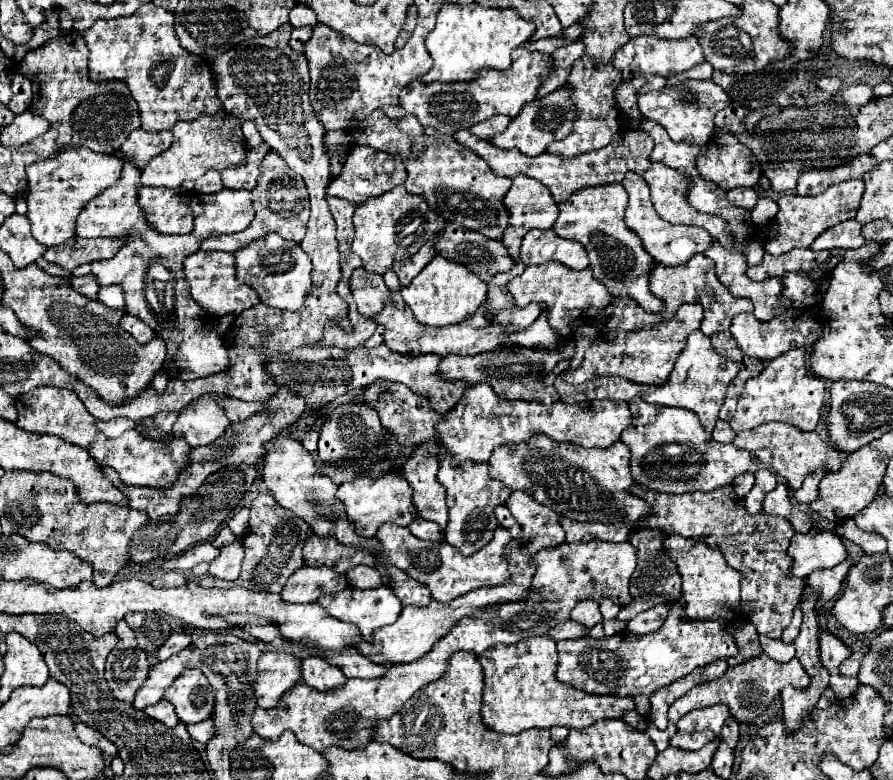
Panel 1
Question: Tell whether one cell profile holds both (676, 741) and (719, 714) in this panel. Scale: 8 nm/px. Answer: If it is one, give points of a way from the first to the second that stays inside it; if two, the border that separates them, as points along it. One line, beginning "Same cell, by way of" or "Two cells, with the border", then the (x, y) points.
Two cells, with the border (678, 732), (693, 733), (696, 731), (711, 731), (714, 732), (717, 736)

